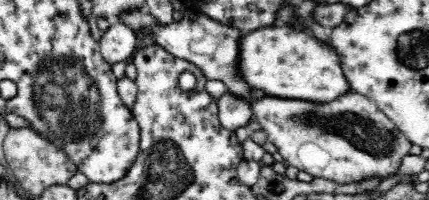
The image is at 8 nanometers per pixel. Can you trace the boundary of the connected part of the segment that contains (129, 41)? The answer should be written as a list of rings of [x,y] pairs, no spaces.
[[[120,21],[111,24],[99,39],[100,51],[108,63],[130,62],[137,52],[136,34]]]

